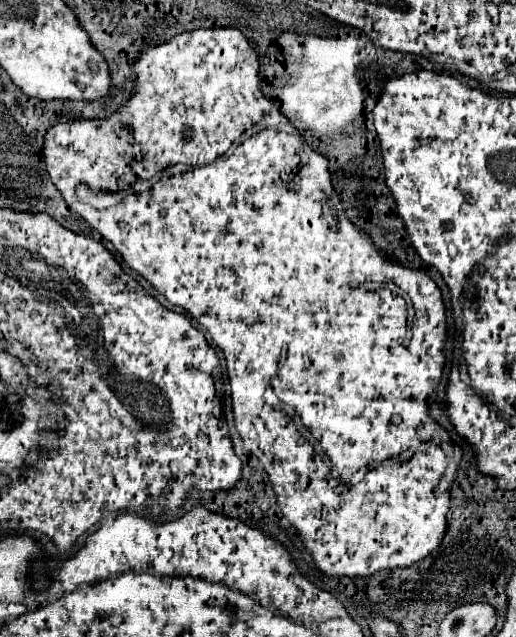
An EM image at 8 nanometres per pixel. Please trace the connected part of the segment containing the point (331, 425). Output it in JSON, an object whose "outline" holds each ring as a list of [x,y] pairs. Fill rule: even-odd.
{"outline":[[[224,27],[224,29],[194,29],[194,31],[186,31],[186,33],[182,33],[182,35],[176,35],[176,37],[172,37],[170,41],[164,41],[164,43],[160,43],[160,45],[144,45],[142,51],[138,53],[138,59],[136,59],[134,65],[132,65],[132,73],[134,73],[134,89],[132,89],[132,95],[130,95],[130,99],[126,99],[124,105],[122,105],[118,111],[114,111],[110,117],[106,117],[106,119],[66,121],[66,123],[58,123],[58,125],[54,125],[54,127],[50,127],[50,129],[46,131],[46,135],[44,135],[44,163],[46,163],[46,171],[48,171],[50,179],[52,179],[52,183],[58,187],[58,191],[60,191],[62,199],[68,203],[68,207],[70,207],[72,211],[76,211],[78,215],[82,215],[82,217],[88,221],[88,225],[90,225],[92,229],[96,229],[102,237],[106,237],[106,239],[120,251],[120,255],[124,257],[124,261],[128,263],[130,269],[138,271],[138,273],[140,273],[148,283],[152,283],[152,287],[154,287],[158,293],[162,293],[170,303],[174,303],[174,305],[186,309],[186,311],[212,335],[214,343],[224,351],[224,357],[226,357],[226,374],[228,375],[230,389],[232,389],[232,413],[234,413],[236,431],[240,433],[240,437],[242,437],[244,445],[250,449],[250,453],[256,455],[258,461],[264,465],[264,469],[266,469],[266,473],[268,473],[268,479],[270,479],[270,483],[272,483],[272,489],[274,489],[274,493],[276,493],[276,503],[278,503],[278,507],[282,509],[282,515],[284,515],[284,517],[292,523],[292,527],[298,531],[298,537],[300,537],[300,541],[304,543],[306,551],[312,555],[312,561],[316,563],[316,567],[318,567],[324,575],[336,575],[336,577],[346,575],[346,577],[352,577],[352,579],[354,579],[354,577],[370,577],[370,575],[380,573],[380,571],[392,571],[392,569],[400,569],[400,567],[410,567],[410,565],[414,565],[416,561],[422,561],[424,557],[428,557],[428,555],[442,543],[442,537],[444,537],[444,531],[446,531],[446,515],[448,515],[448,507],[450,507],[450,495],[448,495],[448,491],[438,493],[438,491],[436,491],[436,489],[438,489],[438,483],[440,483],[440,479],[444,477],[444,471],[448,469],[448,461],[454,461],[456,467],[460,467],[460,461],[462,461],[462,447],[460,447],[460,445],[452,445],[452,447],[454,447],[452,453],[442,451],[444,443],[450,441],[450,433],[448,433],[444,427],[440,427],[440,425],[432,419],[432,415],[430,415],[430,411],[428,411],[428,403],[426,403],[426,399],[434,393],[434,389],[436,389],[436,385],[438,385],[438,381],[440,381],[440,373],[444,371],[444,365],[446,365],[444,345],[446,345],[446,341],[448,341],[448,325],[446,325],[446,305],[444,305],[444,299],[442,299],[442,291],[440,291],[438,285],[428,277],[426,271],[414,271],[414,269],[412,269],[414,275],[410,273],[410,281],[408,281],[408,279],[406,279],[406,283],[394,281],[394,271],[396,271],[396,273],[402,271],[404,265],[402,265],[400,261],[396,261],[396,259],[386,257],[386,253],[380,251],[380,249],[372,243],[370,235],[364,233],[364,231],[360,231],[360,229],[346,217],[346,209],[344,209],[344,205],[342,205],[342,199],[340,199],[338,191],[336,191],[334,185],[332,185],[332,177],[330,177],[330,171],[328,171],[328,161],[326,161],[326,157],[322,157],[322,155],[316,153],[316,151],[310,151],[310,157],[304,159],[306,141],[302,139],[302,135],[300,135],[300,133],[286,133],[286,131],[282,129],[282,124],[287,125],[290,124],[290,122],[278,111],[278,107],[276,107],[272,101],[266,99],[266,97],[262,95],[262,91],[260,91],[260,87],[258,87],[258,57],[256,57],[256,53],[254,53],[254,49],[250,47],[248,39],[240,33],[240,30],[232,27]],[[259,123],[260,125],[265,123],[266,129],[262,129],[262,131],[254,133],[252,137],[248,137],[246,141],[238,143],[238,141],[240,141],[240,135],[242,135],[246,129],[255,127]],[[122,125],[132,125],[134,129],[130,131],[130,129],[124,129]],[[178,163],[184,165],[186,169],[184,169],[184,171],[170,169],[170,165],[174,167],[174,165],[178,165]],[[136,177],[140,177],[140,179],[144,179],[144,181],[150,181],[150,187],[148,187],[146,191],[128,193],[128,195],[122,199],[122,203],[118,203],[118,205],[114,205],[114,207],[108,207],[108,209],[96,209],[96,207],[90,207],[90,205],[82,205],[82,203],[78,203],[76,197],[74,197],[74,187],[76,187],[80,181],[86,181],[88,185],[92,185],[92,187],[102,187],[102,189],[128,189],[128,187],[132,187],[130,181],[134,183]],[[248,177],[254,179],[254,187],[248,187]],[[324,205],[332,205],[332,209],[338,211],[338,217],[340,217],[340,227],[338,227],[338,231],[332,231],[332,227],[324,221],[324,213],[322,213],[322,207],[324,207]],[[402,293],[406,293],[406,295],[410,297],[412,305],[414,305],[412,339],[410,339],[408,343],[404,343],[404,339],[406,339],[406,319],[408,319],[408,311],[406,311],[406,309],[408,309],[408,307],[406,307],[406,301],[404,301]],[[326,459],[332,463],[332,467],[326,467]]]}

